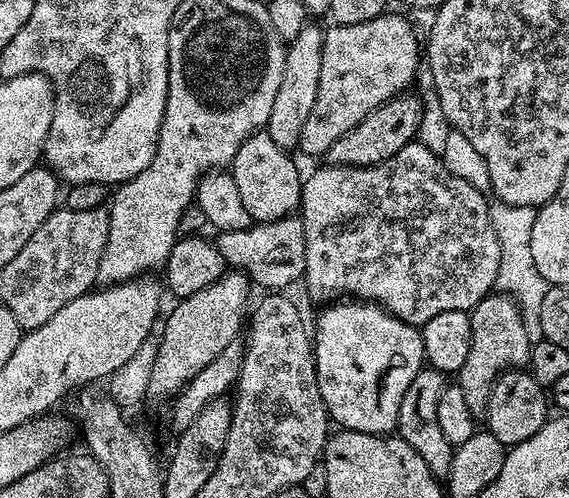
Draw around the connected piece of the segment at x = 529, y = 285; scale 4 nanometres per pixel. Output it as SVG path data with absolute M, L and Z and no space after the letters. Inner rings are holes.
M496 200L489 205L490 220L494 224L494 232L498 236L498 248L500 249L500 263L498 264L498 276L495 289L499 293L509 295L520 303L522 320L531 342L539 342L544 337L540 317L542 316L542 300L546 300L548 281L538 272L534 265L534 255L530 253L530 232L534 228L537 207L511 206L505 202Z

